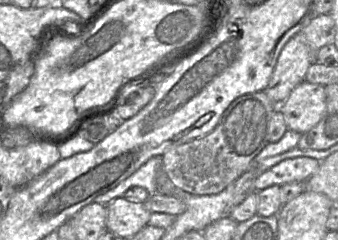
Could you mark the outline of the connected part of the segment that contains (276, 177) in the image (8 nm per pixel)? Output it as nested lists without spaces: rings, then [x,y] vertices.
[[[311,157],[285,159],[260,173],[254,180],[254,190],[272,185],[282,186],[292,182],[306,182],[319,168],[320,161]]]

